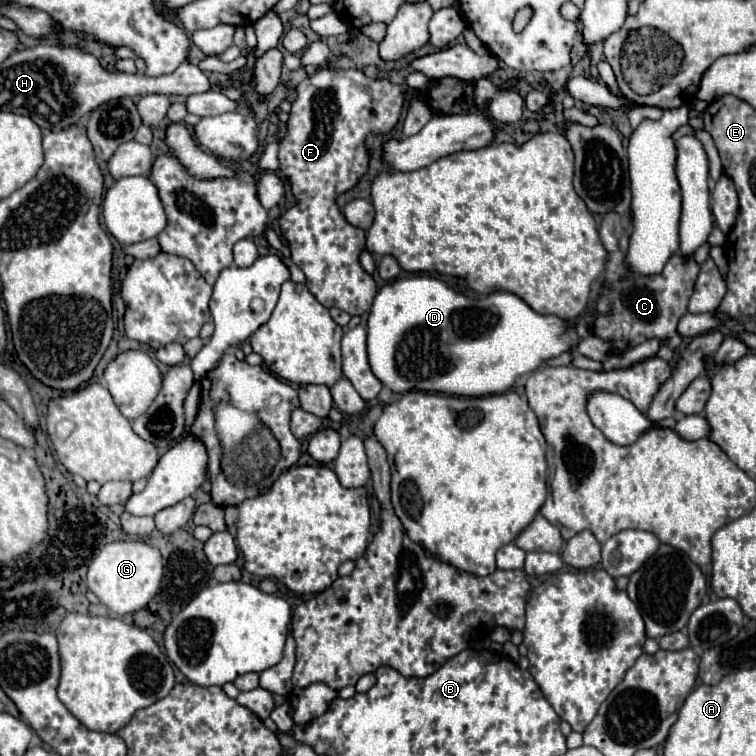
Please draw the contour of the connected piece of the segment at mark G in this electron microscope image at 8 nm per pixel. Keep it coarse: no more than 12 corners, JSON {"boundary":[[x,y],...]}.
{"boundary":[[145,542],[105,544],[87,586],[115,614],[145,608],[163,558]]}

